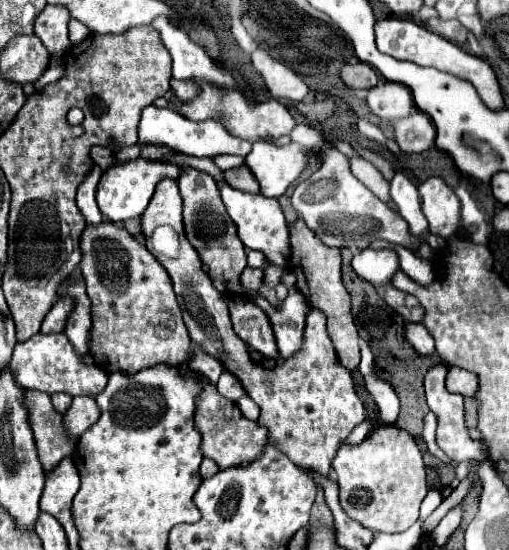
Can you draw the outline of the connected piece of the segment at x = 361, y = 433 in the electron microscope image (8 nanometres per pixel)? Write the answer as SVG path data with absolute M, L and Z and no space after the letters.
M365 421L361 427L355 427L355 431L347 437L347 445L359 445L365 437L367 437L367 433L369 433L369 429L371 429L371 421Z

